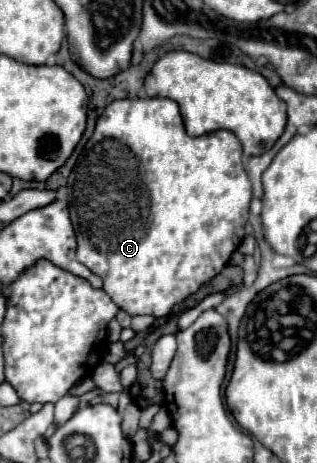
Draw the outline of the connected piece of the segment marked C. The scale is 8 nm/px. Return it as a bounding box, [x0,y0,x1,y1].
[67,98,251,318]

